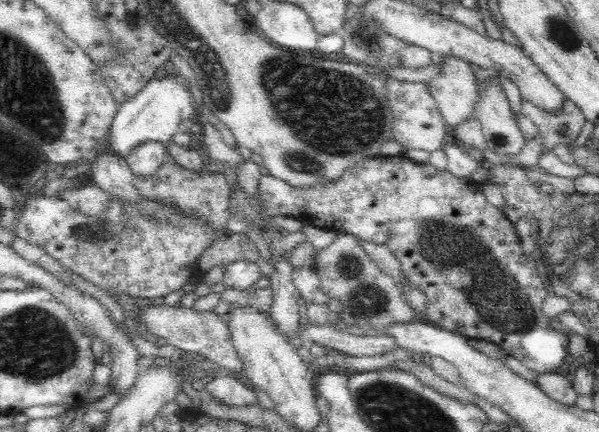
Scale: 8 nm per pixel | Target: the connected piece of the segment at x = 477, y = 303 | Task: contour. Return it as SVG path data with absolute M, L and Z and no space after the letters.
M399 154L396 156L380 156L364 158L350 166L338 180L324 180L316 186L300 186L294 188L281 178L274 178L266 173L259 179L259 198L263 200L263 208L267 216L292 216L302 223L312 223L318 228L332 229L337 232L352 233L355 237L368 242L376 242L388 247L388 250L400 261L402 272L409 278L409 282L417 286L427 298L427 309L422 314L426 315L427 322L439 328L463 335L466 338L481 339L492 342L498 347L505 349L507 353L522 361L524 366L538 373L550 373L558 371L566 360L569 352L569 338L564 332L556 331L550 327L551 321L543 313L542 307L545 298L550 293L550 287L545 281L545 276L537 271L534 256L531 254L529 261L524 261L522 248L520 247L521 237L517 235L515 225L506 218L500 208L490 205L482 193L482 184L473 181L471 178L460 178L445 170L436 169L433 165L418 163Z

